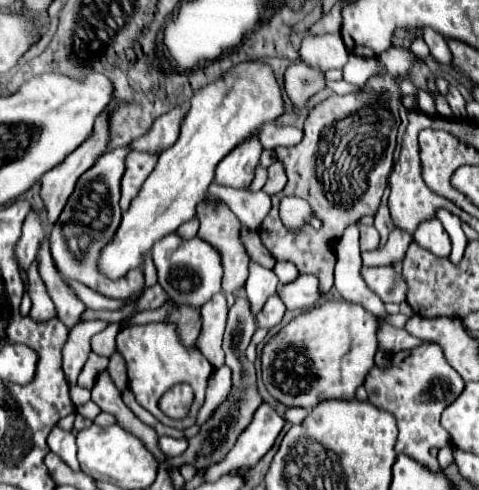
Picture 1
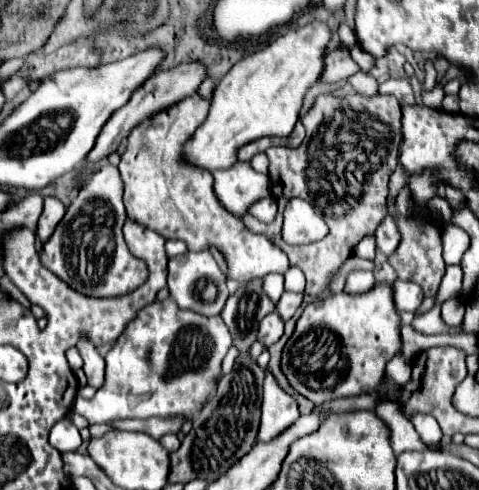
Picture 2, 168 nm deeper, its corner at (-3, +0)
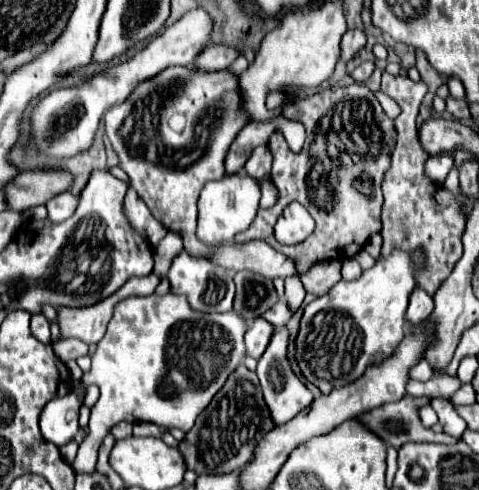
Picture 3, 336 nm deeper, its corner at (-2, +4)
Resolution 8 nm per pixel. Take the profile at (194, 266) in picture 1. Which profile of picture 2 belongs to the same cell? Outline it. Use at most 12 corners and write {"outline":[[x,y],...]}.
{"outline":[[206,250],[168,260],[178,306],[220,314],[224,274]]}

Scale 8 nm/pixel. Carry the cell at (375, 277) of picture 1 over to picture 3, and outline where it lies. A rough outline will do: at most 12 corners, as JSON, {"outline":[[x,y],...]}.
{"outline":[[413,290],[407,320],[417,326],[433,312],[433,298]]}

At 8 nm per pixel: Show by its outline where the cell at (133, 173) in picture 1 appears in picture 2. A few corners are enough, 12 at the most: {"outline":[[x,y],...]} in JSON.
{"outline":[[194,94],[130,132],[118,164],[130,220],[209,251],[248,282],[288,256],[250,232],[182,160]]}

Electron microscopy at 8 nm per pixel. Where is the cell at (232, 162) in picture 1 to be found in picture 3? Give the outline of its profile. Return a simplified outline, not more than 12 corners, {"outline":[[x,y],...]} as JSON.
{"outline":[[245,172],[209,182],[199,198],[197,238],[223,246],[259,210]]}

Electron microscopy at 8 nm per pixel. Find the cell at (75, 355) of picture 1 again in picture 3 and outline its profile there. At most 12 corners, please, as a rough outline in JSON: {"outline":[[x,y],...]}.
{"outline":[[67,338],[53,344],[55,354],[67,362],[87,356],[89,346]]}

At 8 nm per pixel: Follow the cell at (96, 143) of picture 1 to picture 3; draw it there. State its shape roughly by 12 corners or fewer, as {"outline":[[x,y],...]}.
{"outline":[[209,44],[193,62],[201,70],[229,68],[239,50]]}

